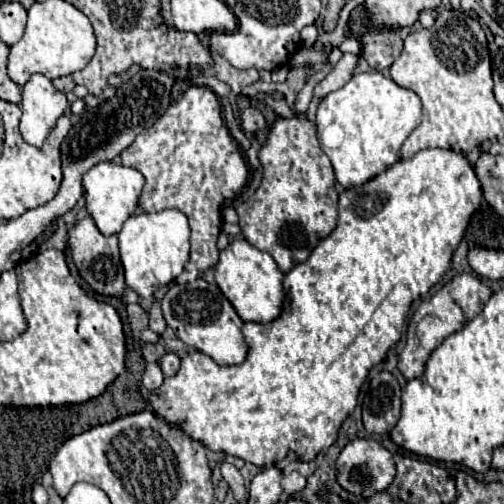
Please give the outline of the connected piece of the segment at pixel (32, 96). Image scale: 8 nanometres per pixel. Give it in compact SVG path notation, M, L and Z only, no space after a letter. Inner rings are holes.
M30 76L30 80L22 86L22 138L32 146L42 148L46 136L56 126L56 120L64 114L66 106L66 94L56 90L46 76Z

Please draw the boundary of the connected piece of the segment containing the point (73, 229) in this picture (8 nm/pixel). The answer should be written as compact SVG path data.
M86 216L68 228L66 246L70 250L72 262L76 264L80 276L90 284L90 288L94 288L98 294L104 294L104 296L122 296L124 294L126 282L124 282L124 270L122 270L122 262L120 262L120 254L118 254L116 236L100 234L94 220L90 216Z

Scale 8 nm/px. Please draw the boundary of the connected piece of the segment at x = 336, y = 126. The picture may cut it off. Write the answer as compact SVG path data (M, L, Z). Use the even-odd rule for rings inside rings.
M380 72L354 74L346 86L342 86L340 90L330 92L326 98L322 98L322 102L318 106L318 114L316 114L320 146L332 160L334 176L344 188L360 186L360 184L368 182L370 178L378 176L380 172L384 172L396 160L400 160L402 142L420 122L422 122L422 104L420 104L420 98L416 96L416 92L398 86L392 78L386 78Z

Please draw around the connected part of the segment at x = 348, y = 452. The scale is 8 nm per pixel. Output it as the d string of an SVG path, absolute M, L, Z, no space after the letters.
M352 440L344 446L344 450L340 452L338 460L336 460L336 472L338 472L338 484L352 496L356 498L370 498L378 492L384 492L394 476L396 476L396 462L392 458L392 454L378 444L376 440Z

